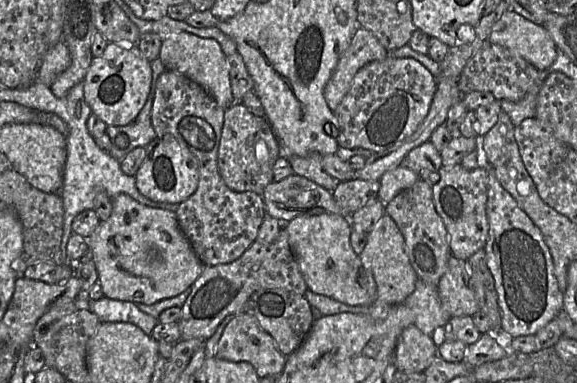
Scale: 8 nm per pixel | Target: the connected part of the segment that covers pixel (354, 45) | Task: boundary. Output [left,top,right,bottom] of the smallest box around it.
[324,26,387,110]

